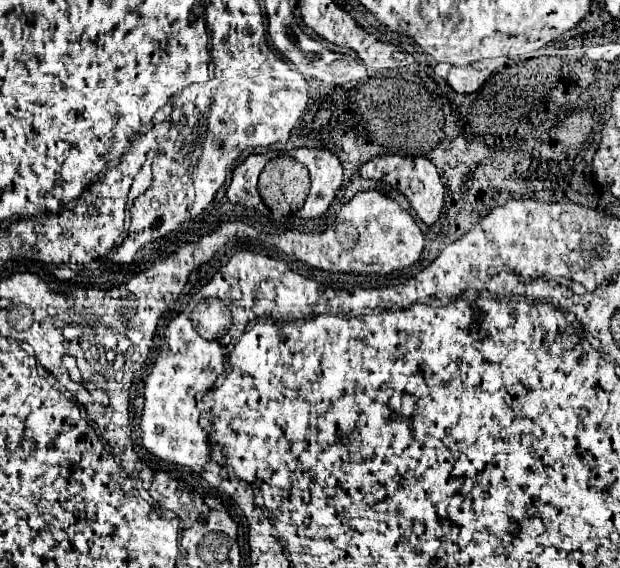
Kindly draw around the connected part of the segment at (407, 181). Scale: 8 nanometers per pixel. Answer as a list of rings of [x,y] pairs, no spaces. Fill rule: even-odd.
[[[395,154],[377,156],[377,158],[369,160],[369,162],[365,162],[359,168],[359,174],[363,178],[375,178],[375,180],[387,182],[387,184],[395,186],[397,190],[401,190],[405,194],[405,198],[409,200],[411,208],[415,210],[415,214],[427,226],[433,226],[439,220],[441,208],[445,204],[445,186],[441,182],[441,176],[439,176],[437,168],[425,156],[395,156]]]

